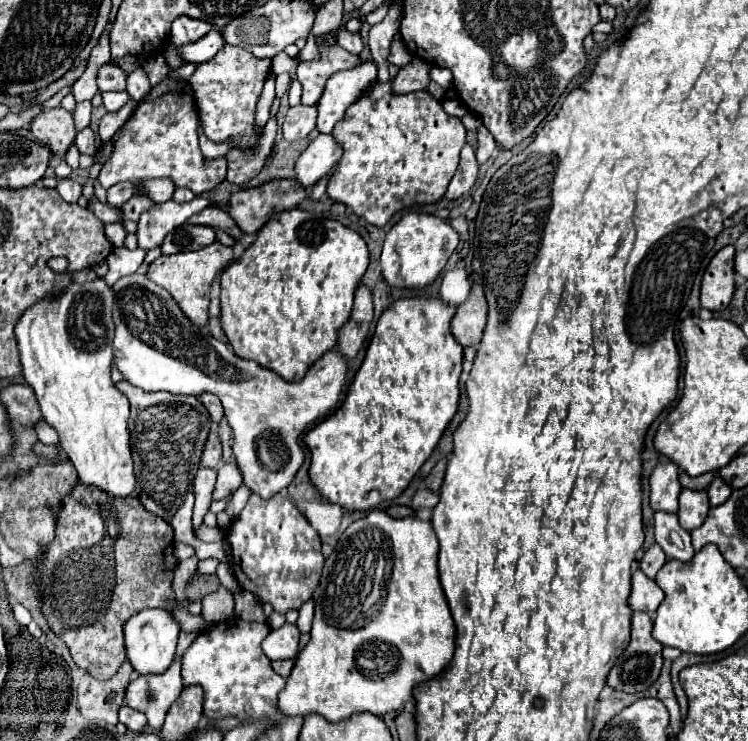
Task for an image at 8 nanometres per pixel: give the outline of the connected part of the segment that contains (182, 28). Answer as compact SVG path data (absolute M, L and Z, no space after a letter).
M179 16L173 22L173 28L171 28L171 44L183 46L183 44L189 44L189 42L197 42L209 30L211 30L209 22L201 22L197 18L189 18L189 16Z

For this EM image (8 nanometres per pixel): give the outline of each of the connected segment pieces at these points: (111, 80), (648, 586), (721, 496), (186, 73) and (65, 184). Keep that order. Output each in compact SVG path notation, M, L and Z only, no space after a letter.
M109 64L101 66L97 74L97 86L100 92L123 91L126 89L127 75L119 68L113 68Z
M641 570L633 572L633 588L629 596L629 606L633 610L641 610L647 614L655 614L657 606L663 602L663 592L659 586L649 580Z
M715 476L711 486L709 486L709 504L711 506L719 506L721 502L725 502L731 494L731 486L721 478L721 476Z
M183 64L181 68L173 70L173 72L169 74L169 78L171 78L171 80L183 80L183 82L189 82L191 74L195 72L195 66L197 66L197 64Z
M59 180L57 192L65 202L77 202L81 196L81 184L77 184L73 180Z

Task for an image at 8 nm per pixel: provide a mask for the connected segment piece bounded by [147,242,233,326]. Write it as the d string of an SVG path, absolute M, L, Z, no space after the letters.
M219 242L213 246L201 248L197 252L181 252L181 254L171 254L165 256L161 254L155 262L149 264L147 268L147 278L153 280L155 284L163 286L177 306L185 312L185 316L195 324L195 326L205 326L207 324L207 308L209 308L209 288L219 270L233 258L233 248L227 248Z

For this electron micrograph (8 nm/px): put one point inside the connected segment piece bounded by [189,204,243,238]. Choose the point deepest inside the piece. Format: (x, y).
(214, 216)

